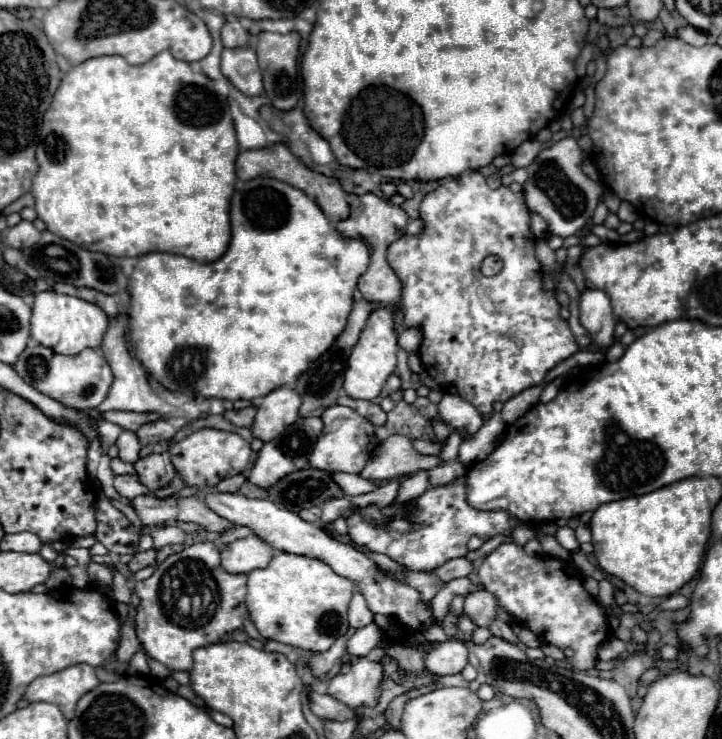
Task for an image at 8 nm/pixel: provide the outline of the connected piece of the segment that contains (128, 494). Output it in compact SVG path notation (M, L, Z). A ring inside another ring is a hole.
M118 475L116 481L114 481L114 487L128 501L132 501L138 495L148 495L150 493L148 487L142 481L138 481L134 475Z

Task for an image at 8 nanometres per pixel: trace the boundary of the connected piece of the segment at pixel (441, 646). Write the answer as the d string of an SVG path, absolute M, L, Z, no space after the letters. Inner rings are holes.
M444 641L432 647L424 661L426 667L438 677L454 675L468 665L468 647L462 641Z

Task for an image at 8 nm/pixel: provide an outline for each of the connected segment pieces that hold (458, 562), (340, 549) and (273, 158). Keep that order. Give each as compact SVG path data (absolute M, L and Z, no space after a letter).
M458 557L458 559L452 559L448 563L444 563L442 567L434 569L434 573L442 579L442 581L452 581L456 577L468 577L472 573L474 565L472 561L468 561L466 557Z
M206 493L206 505L208 509L212 509L214 513L218 513L220 517L236 523L236 525L248 525L258 537L266 539L274 549L278 551L286 551L286 553L294 553L294 555L304 555L304 557L314 557L324 561L326 565L330 565L338 575L354 581L360 589L360 593L364 595L368 607L372 613L380 613L380 615L392 615L396 617L402 625L410 627L412 631L416 629L426 629L434 623L434 619L430 617L430 603L420 601L418 591L410 589L408 585L390 581L388 577L384 577L374 561L370 557L366 557L364 553L356 551L352 545L332 539L328 533L324 533L318 525L302 521L296 513L278 507L276 503L268 501L268 499L250 499L246 495L236 495L236 493Z
M274 143L274 145L268 145L268 147L262 147L262 149L248 149L248 151L242 151L236 159L236 175L242 179L242 181L248 181L250 177L258 177L258 175L266 175L266 177L274 177L274 179L280 179L280 181L286 181L298 189L302 189L310 199L314 199L318 203L318 207L324 211L324 215L332 221L332 223L338 223L342 219L346 219L350 213L348 209L348 201L346 201L346 195L344 195L344 189L342 185L338 183L338 179L334 177L326 177L322 173L316 173L312 169L308 169L292 151L286 143Z

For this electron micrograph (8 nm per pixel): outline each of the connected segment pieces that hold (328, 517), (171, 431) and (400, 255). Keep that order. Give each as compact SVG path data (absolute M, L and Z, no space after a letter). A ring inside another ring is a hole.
M340 495L340 497L332 497L322 505L322 527L330 529L330 523L338 517L344 517L350 509L350 497L348 495Z
M158 421L158 423L152 423L152 425L142 425L136 433L138 433L142 445L164 441L164 439L172 439L172 437L178 435L178 431L168 421Z
M466 171L466 173L458 175L458 177L444 179L434 191L424 195L424 199L420 203L420 219L424 221L424 231L420 235L402 235L398 241L394 241L388 247L390 267L394 269L394 273L398 275L400 283L402 283L400 305L402 305L402 313L404 313L404 329L418 327L422 331L422 343L420 343L420 349L418 349L422 367L428 371L428 375L444 391L452 391L452 393L458 393L458 395L466 397L484 415L490 415L494 401L508 401L512 397L516 397L518 393L522 393L524 389L540 385L540 381L544 381L546 373L552 367L556 367L560 361L572 357L578 351L578 343L576 343L576 339L574 339L574 335L572 335L572 331L568 327L568 321L560 317L560 303L556 301L554 291L544 289L542 267L540 267L540 261L536 259L536 253L534 253L534 243L536 241L534 241L534 235L530 231L530 217L532 217L532 211L528 209L526 197L524 197L522 191L514 193L510 187L504 187L504 185L500 185L498 189L490 189L486 185L486 179L482 177L482 173ZM486 255L498 255L504 261L504 269L494 277L484 277L480 273L480 265L482 265Z

